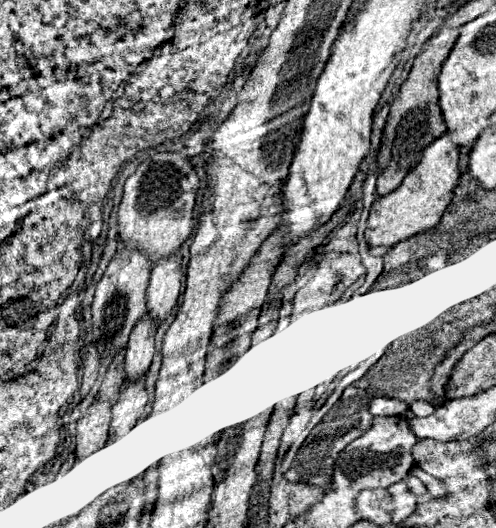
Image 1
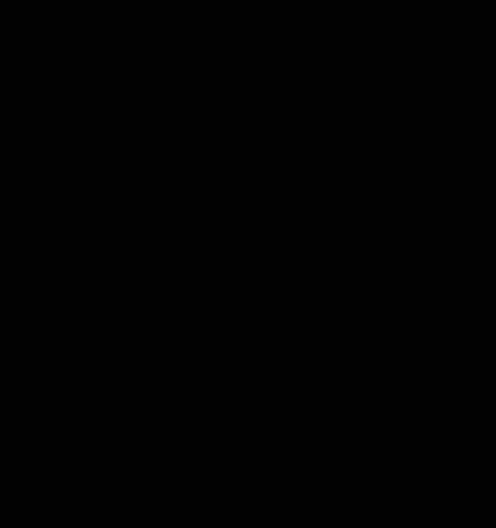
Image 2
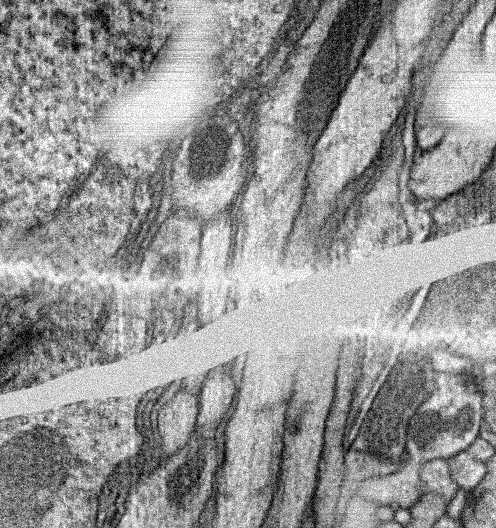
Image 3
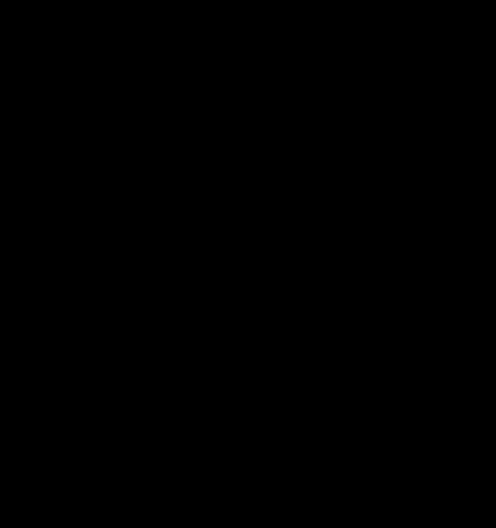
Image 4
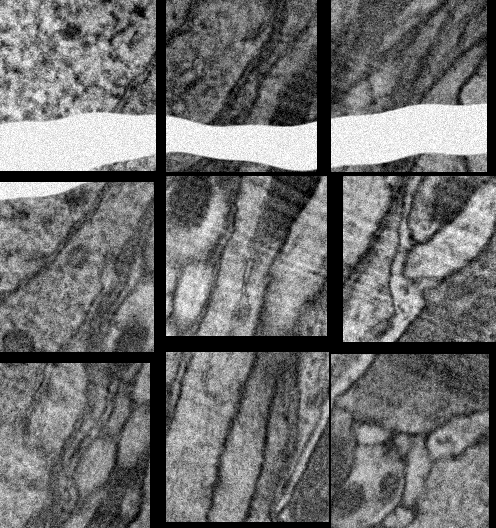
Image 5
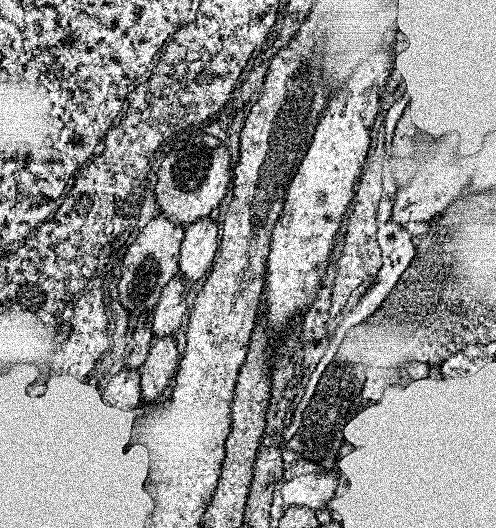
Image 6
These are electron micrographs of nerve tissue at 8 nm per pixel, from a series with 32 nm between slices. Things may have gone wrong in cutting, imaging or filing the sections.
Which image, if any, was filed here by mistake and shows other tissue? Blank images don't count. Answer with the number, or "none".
none

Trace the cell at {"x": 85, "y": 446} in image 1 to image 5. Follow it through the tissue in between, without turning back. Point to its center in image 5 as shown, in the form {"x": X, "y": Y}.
{"x": 96, "y": 465}

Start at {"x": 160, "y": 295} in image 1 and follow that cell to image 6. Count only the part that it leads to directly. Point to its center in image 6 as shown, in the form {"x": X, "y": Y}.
{"x": 200, "y": 244}

